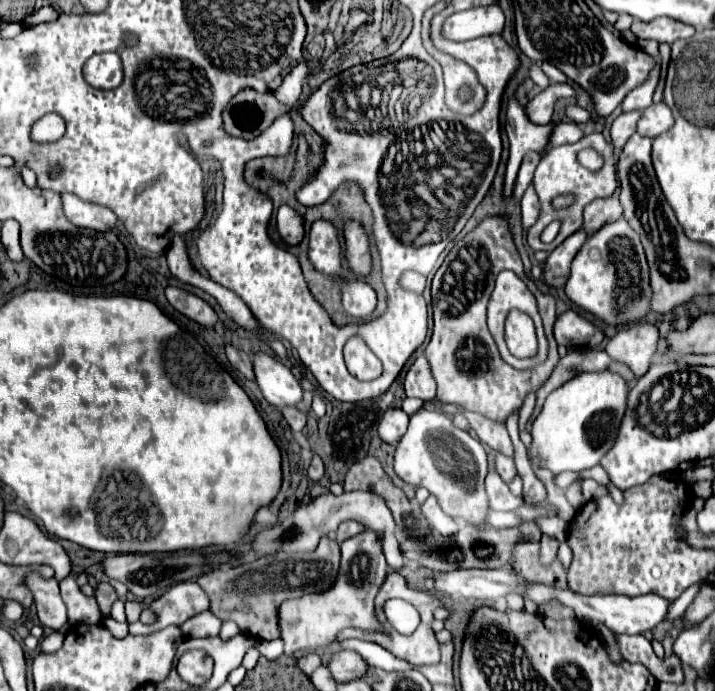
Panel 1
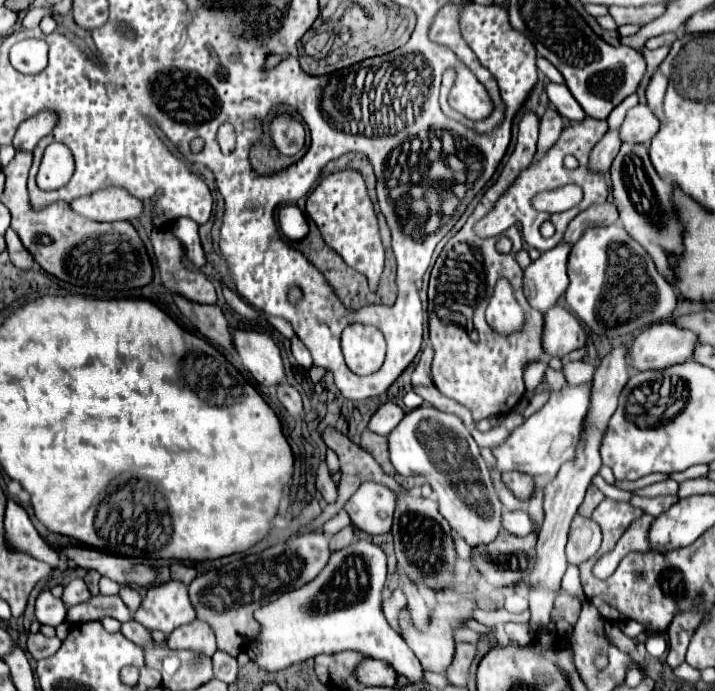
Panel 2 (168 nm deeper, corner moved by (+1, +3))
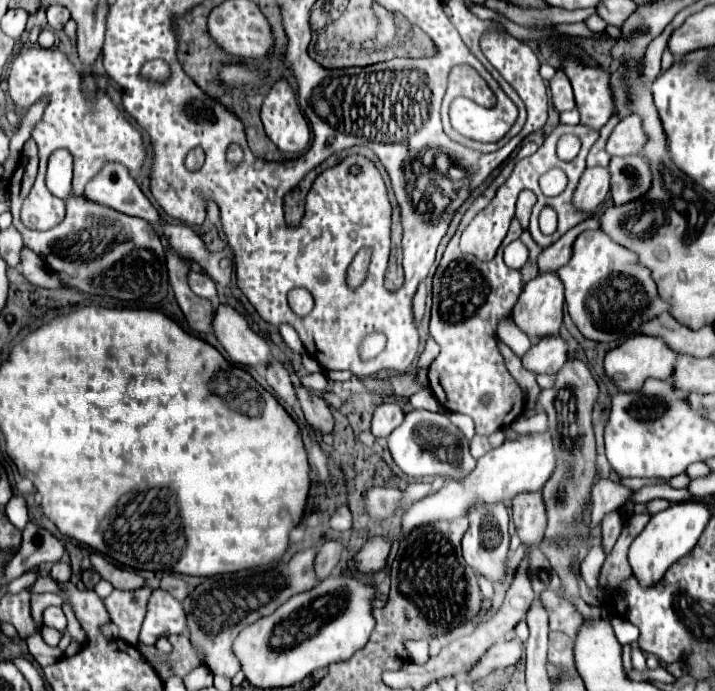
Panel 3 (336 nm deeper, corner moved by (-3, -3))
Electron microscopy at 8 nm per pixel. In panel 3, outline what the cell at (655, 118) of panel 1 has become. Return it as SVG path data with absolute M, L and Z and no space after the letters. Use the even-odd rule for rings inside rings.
M628 115L612 131L606 143L606 151L610 155L620 155L620 157L638 155L646 143L648 143L648 133L642 127L642 119L638 115Z

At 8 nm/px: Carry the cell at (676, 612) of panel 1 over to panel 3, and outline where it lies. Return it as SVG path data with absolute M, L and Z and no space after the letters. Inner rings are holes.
M614 617L612 619L612 627L614 627L614 633L616 633L616 639L626 645L626 643L632 643L638 639L638 629L628 621L628 619L620 619L620 617Z

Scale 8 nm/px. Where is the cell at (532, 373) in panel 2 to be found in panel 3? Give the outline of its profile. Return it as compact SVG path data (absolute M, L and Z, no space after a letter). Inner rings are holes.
M512 321L500 323L500 325L498 325L498 335L500 335L500 339L502 339L520 359L522 359L522 357L528 353L528 349L532 347L530 337L528 337L526 333L522 333Z

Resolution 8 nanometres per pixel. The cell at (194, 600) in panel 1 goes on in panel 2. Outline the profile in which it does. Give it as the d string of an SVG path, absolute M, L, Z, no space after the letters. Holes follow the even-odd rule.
M180 581L150 587L134 613L134 619L148 631L158 629L166 635L184 623L192 623L196 619L196 611L188 599L188 587Z

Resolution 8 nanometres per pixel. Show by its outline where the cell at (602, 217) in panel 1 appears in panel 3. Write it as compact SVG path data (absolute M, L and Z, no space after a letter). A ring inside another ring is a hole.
M592 217L592 219L586 219L584 223L578 223L576 227L572 227L568 233L564 233L556 243L552 243L552 247L546 247L540 257L538 257L538 267L540 267L540 273L544 271L558 271L560 267L564 267L570 257L572 257L572 245L574 245L574 239L586 231L586 229L600 229L600 219Z

